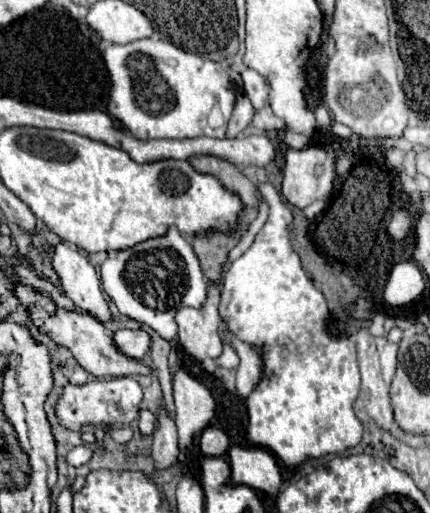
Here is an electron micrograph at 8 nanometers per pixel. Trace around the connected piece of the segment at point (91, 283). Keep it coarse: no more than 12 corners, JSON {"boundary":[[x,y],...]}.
{"boundary":[[54,245],[64,293],[100,321],[112,319],[96,269],[74,245]]}

